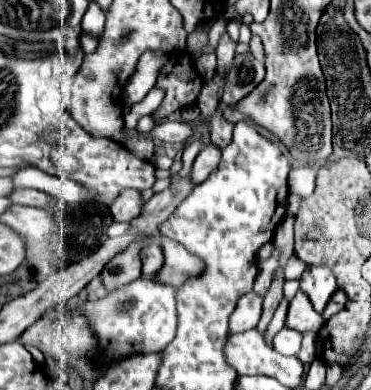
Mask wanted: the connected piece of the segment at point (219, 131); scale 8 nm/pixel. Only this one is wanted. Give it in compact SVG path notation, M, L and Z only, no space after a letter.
M214 113L212 123L210 123L210 139L218 149L224 149L232 141L232 123L222 119L222 113Z

